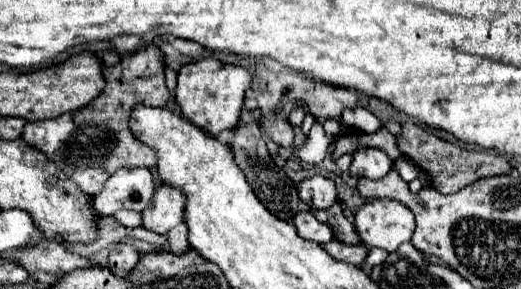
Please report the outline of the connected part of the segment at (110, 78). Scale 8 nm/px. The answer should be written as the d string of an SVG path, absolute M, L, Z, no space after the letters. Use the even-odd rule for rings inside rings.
M146 47L132 55L122 55L120 63L104 67L106 87L104 91L90 101L90 105L64 113L48 121L32 121L24 127L22 139L28 145L40 149L50 161L54 161L66 175L82 187L86 195L96 195L102 189L106 177L122 167L154 167L154 153L132 137L126 117L130 109L138 103L150 107L164 107L170 93L164 83L164 55L158 47Z

